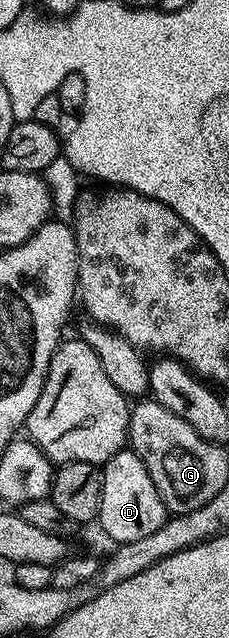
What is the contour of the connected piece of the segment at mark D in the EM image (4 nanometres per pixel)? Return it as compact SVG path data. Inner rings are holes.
M129 447L113 455L101 466L103 482L101 483L101 507L97 523L120 545L133 543L150 535L168 521L169 510L161 499L145 463Z

